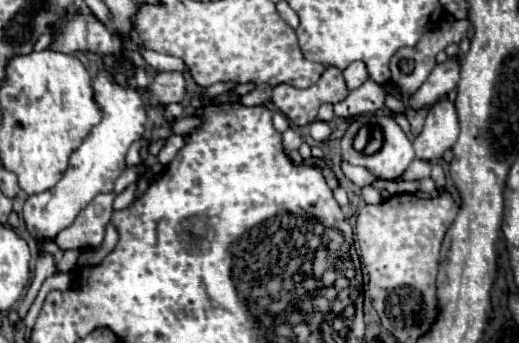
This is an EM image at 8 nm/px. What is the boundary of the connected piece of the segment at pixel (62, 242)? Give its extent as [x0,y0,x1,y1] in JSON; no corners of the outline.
[55,193,115,249]

